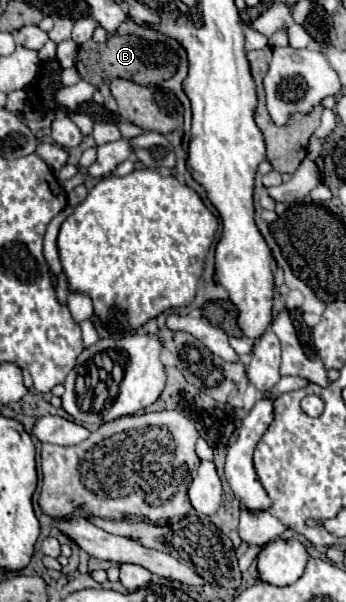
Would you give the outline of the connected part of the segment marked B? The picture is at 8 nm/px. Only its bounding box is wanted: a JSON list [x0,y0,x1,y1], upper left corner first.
[76,34,180,86]

